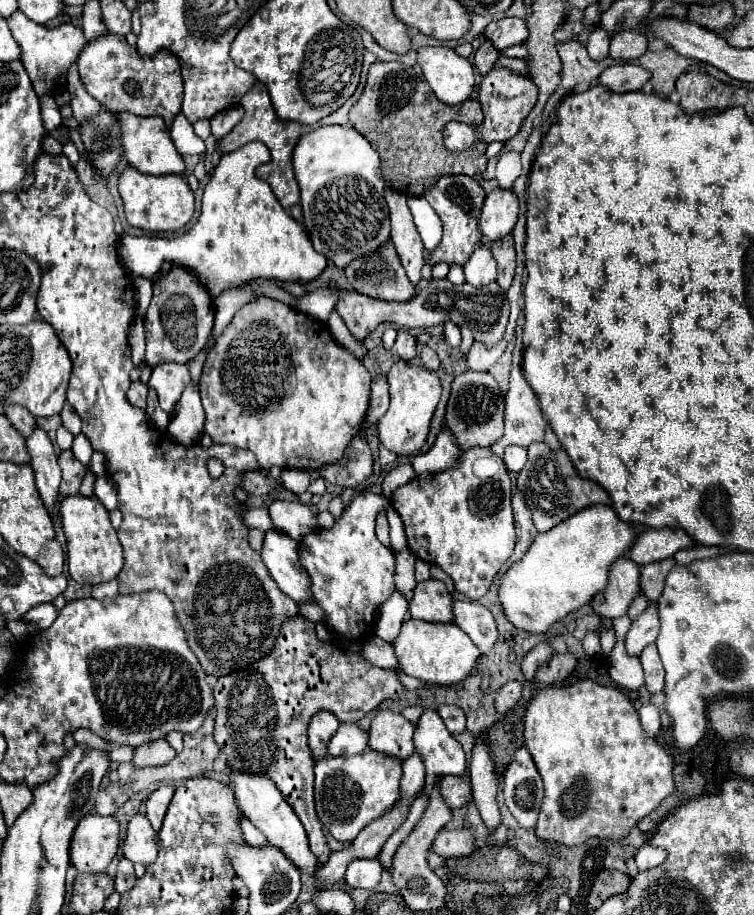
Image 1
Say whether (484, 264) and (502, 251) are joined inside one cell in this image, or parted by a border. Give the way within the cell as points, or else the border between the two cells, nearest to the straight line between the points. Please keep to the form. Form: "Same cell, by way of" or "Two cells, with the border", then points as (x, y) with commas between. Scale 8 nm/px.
Two cells, with the border (490, 247), (493, 258), (496, 260), (497, 263), (496, 281)

